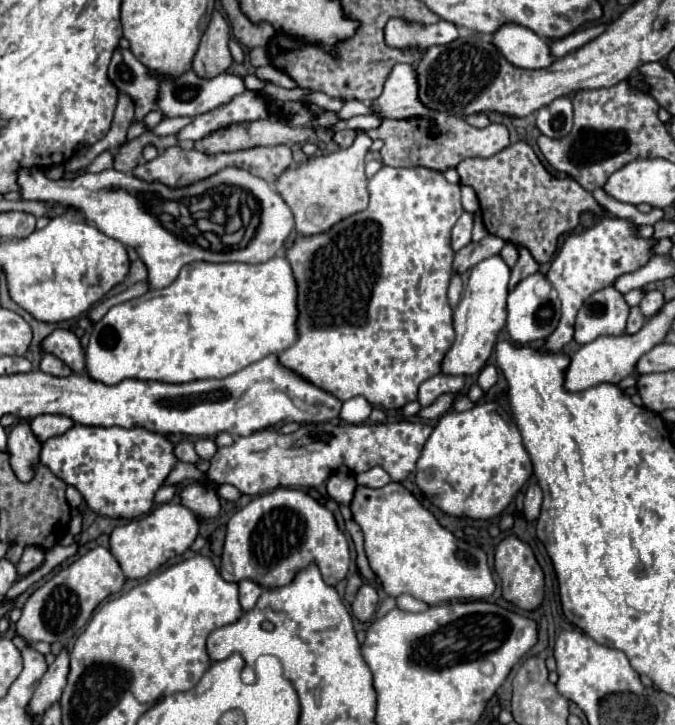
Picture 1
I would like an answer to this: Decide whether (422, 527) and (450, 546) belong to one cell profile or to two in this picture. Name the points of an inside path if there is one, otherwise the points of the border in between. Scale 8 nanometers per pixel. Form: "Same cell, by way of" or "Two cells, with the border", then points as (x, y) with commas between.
Same cell, by way of (440, 554)

